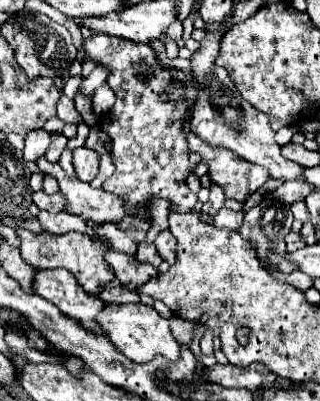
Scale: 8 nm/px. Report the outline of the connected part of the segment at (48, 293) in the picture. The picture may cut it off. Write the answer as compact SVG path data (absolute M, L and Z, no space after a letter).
M44 269L36 273L34 281L36 295L54 303L62 313L76 319L90 333L100 335L100 325L96 325L96 313L104 309L104 301L96 295L84 293L76 279L66 269Z

